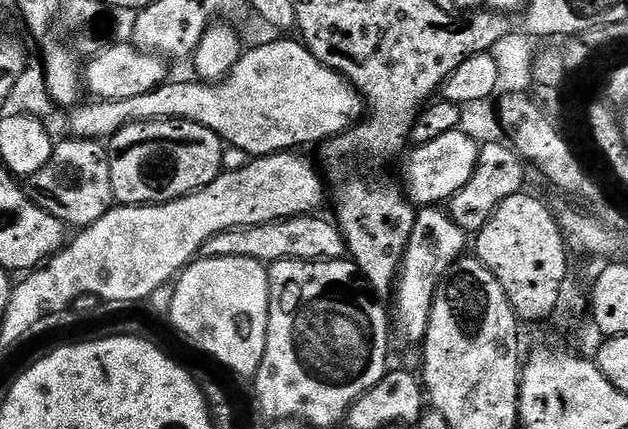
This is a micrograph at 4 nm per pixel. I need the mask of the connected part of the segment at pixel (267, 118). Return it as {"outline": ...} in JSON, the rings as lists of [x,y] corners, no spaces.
{"outline":[[[298,39],[275,40],[246,49],[236,66],[221,81],[165,82],[149,93],[130,97],[129,100],[108,102],[101,100],[93,104],[80,105],[70,114],[71,134],[90,140],[105,140],[114,137],[127,125],[135,122],[156,120],[180,120],[201,123],[209,127],[226,145],[241,148],[251,157],[267,157],[286,153],[305,144],[321,144],[329,138],[343,134],[365,114],[365,103],[355,86],[317,60],[307,46]]]}

